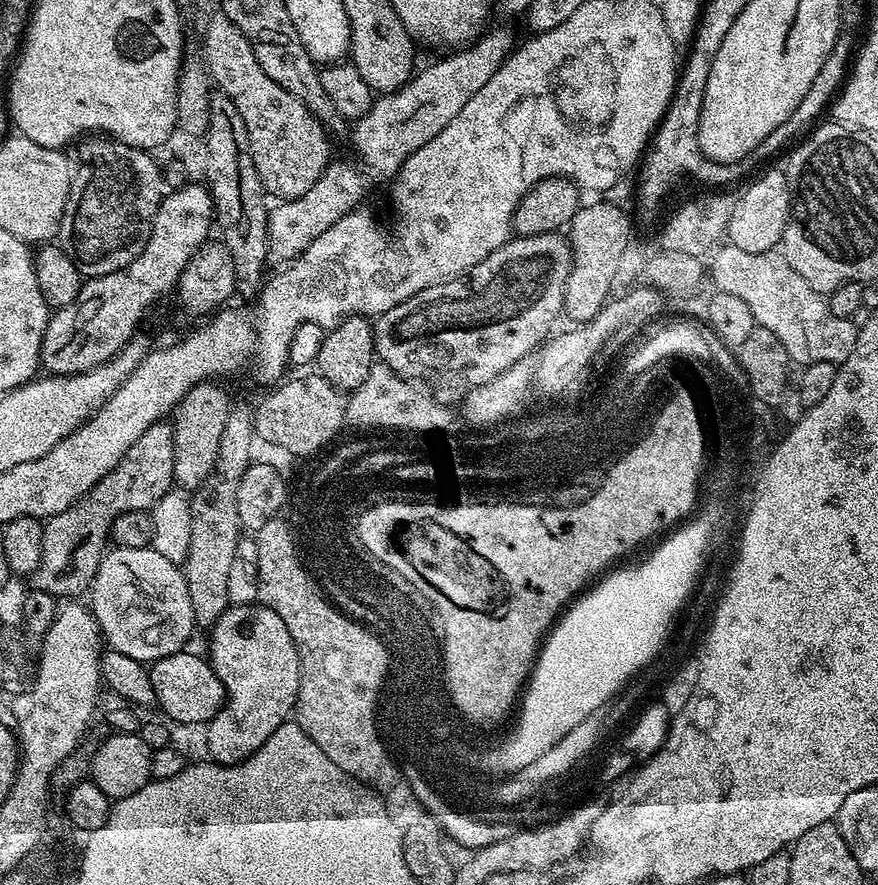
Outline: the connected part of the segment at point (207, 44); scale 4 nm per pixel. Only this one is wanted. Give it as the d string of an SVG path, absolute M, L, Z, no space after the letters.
M223 14L212 18L202 45L202 57L211 83L228 95L238 114L242 114L242 122L246 122L254 166L265 193L272 195L273 192L280 196L276 198L281 201L306 194L306 190L318 182L334 156L333 141L324 125L317 116L310 114L310 110L306 110L302 101L262 72L250 42L230 18Z

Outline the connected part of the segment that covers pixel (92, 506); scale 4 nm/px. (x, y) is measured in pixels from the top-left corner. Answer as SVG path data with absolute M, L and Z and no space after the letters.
M161 422L150 426L130 450L114 466L106 478L102 478L81 500L76 500L62 514L47 517L44 524L44 537L42 538L42 558L35 572L30 577L31 587L37 592L45 592L57 598L76 598L79 592L87 593L92 587L92 579L100 565L100 559L104 557L110 544L112 535L112 523L116 516L127 512L148 512L155 504L174 488L174 434L172 425Z

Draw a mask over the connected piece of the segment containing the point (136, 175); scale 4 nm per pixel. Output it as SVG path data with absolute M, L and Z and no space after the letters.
M88 138L84 144L84 148L80 148L74 155L75 168L72 174L72 185L70 186L70 194L66 202L66 210L64 217L60 223L60 234L58 243L60 249L63 250L69 258L74 262L74 266L79 270L81 277L91 278L93 276L101 276L102 274L114 274L114 270L122 270L126 266L130 266L130 262L134 262L134 258L138 258L138 254L142 254L142 250L146 246L146 242L152 233L152 223L154 222L154 214L158 210L162 199L162 179L161 165L152 161L147 151L142 148L131 148L128 144L122 144L119 140L111 138Z

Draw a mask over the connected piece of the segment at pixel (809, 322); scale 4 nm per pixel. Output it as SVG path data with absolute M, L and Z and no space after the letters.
M725 243L717 247L711 253L710 258L712 258L710 276L712 272L712 280L716 283L715 291L734 294L735 297L742 298L757 325L770 330L770 334L774 334L774 338L778 338L778 342L786 346L786 354L793 365L803 366L814 362L830 362L839 366L846 358L850 358L856 345L857 325L852 320L838 318L838 314L830 314L827 299L821 293L815 292L810 282L806 282L806 278L802 278L802 274L798 274L798 270L794 270L790 262L786 262L783 251L773 250L762 254L750 254L746 250L738 250L738 246Z

